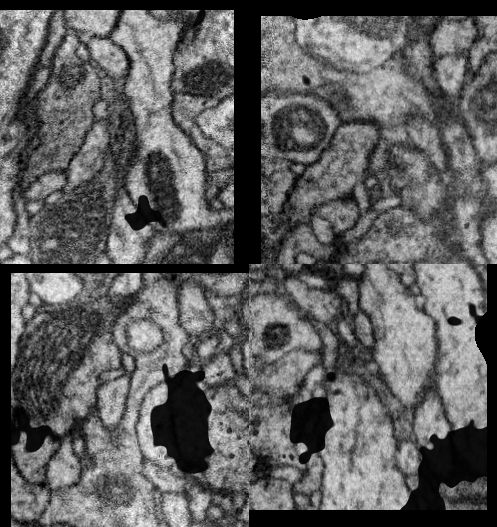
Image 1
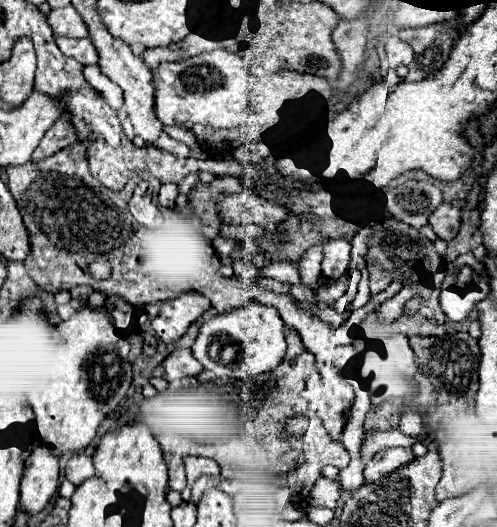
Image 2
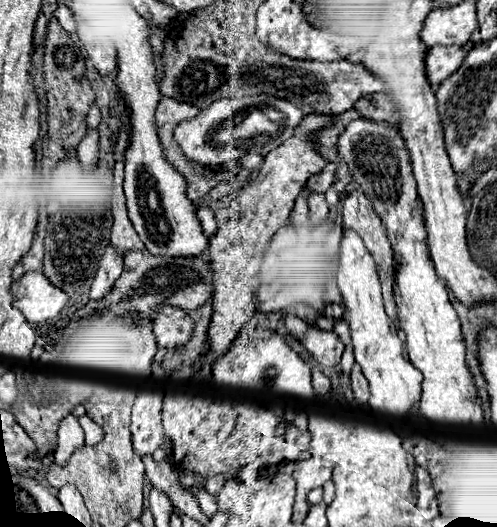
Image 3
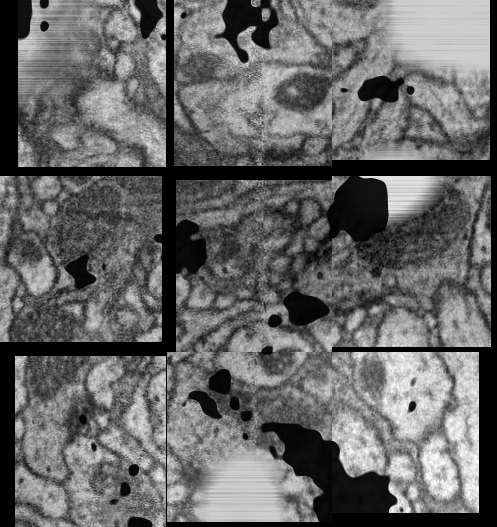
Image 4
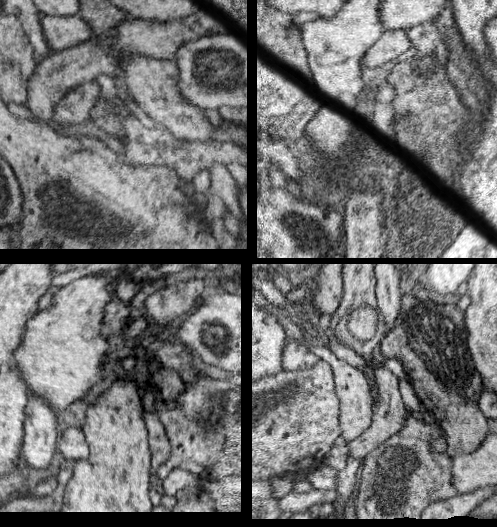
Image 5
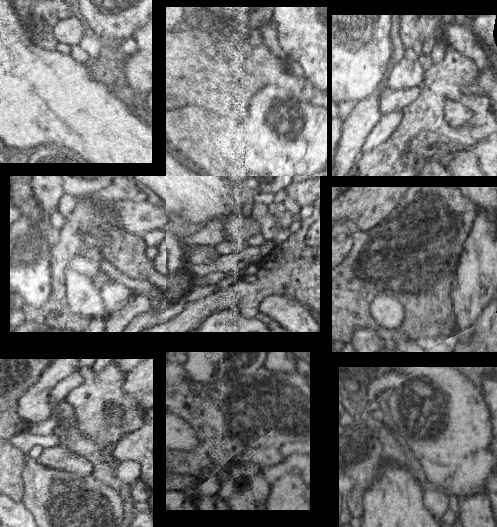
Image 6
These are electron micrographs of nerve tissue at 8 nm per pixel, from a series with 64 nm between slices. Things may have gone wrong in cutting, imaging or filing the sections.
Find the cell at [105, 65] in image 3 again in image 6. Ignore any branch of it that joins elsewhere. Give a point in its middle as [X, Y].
[71, 31]

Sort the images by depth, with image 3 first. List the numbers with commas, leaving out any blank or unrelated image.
3, 1, 5, 4, 2, 6

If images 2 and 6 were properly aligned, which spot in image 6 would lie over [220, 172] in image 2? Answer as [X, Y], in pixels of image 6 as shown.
[259, 198]

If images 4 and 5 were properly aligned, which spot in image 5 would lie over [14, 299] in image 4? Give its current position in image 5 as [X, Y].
[470, 298]

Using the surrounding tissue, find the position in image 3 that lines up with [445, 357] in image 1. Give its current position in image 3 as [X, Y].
[436, 409]

